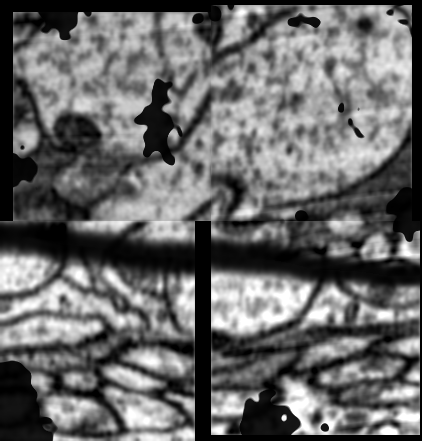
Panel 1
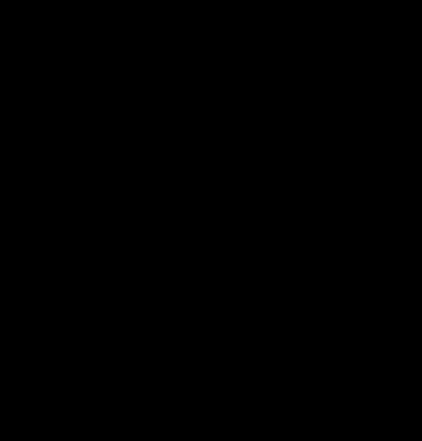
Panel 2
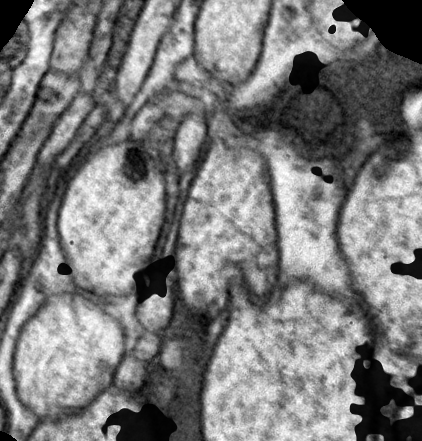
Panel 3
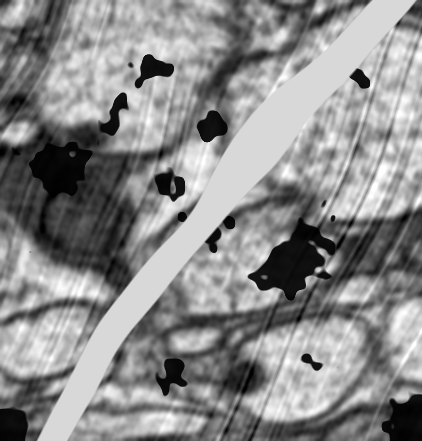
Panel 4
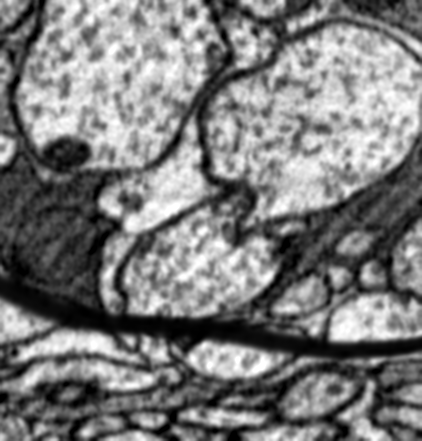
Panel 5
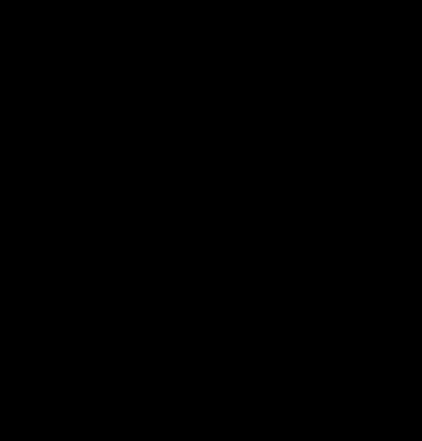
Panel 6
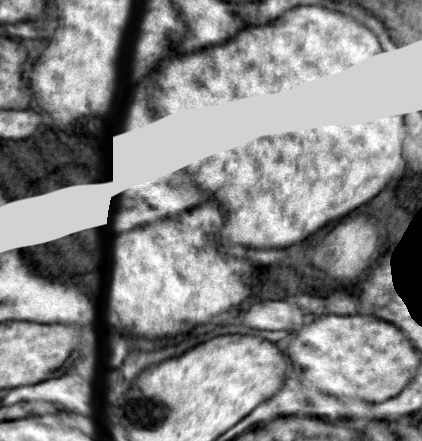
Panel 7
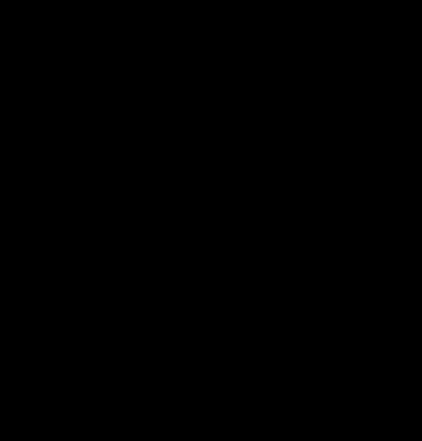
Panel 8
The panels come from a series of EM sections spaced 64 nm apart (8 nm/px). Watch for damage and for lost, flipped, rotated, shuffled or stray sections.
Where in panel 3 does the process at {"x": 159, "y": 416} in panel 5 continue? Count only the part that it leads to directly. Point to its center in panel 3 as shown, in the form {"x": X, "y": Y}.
{"x": 95, "y": 61}

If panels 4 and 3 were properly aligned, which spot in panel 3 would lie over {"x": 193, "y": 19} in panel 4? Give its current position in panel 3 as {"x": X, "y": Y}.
{"x": 418, "y": 327}

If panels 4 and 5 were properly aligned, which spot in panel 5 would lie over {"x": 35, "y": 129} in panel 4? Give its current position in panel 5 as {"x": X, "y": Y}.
{"x": 10, "y": 146}

